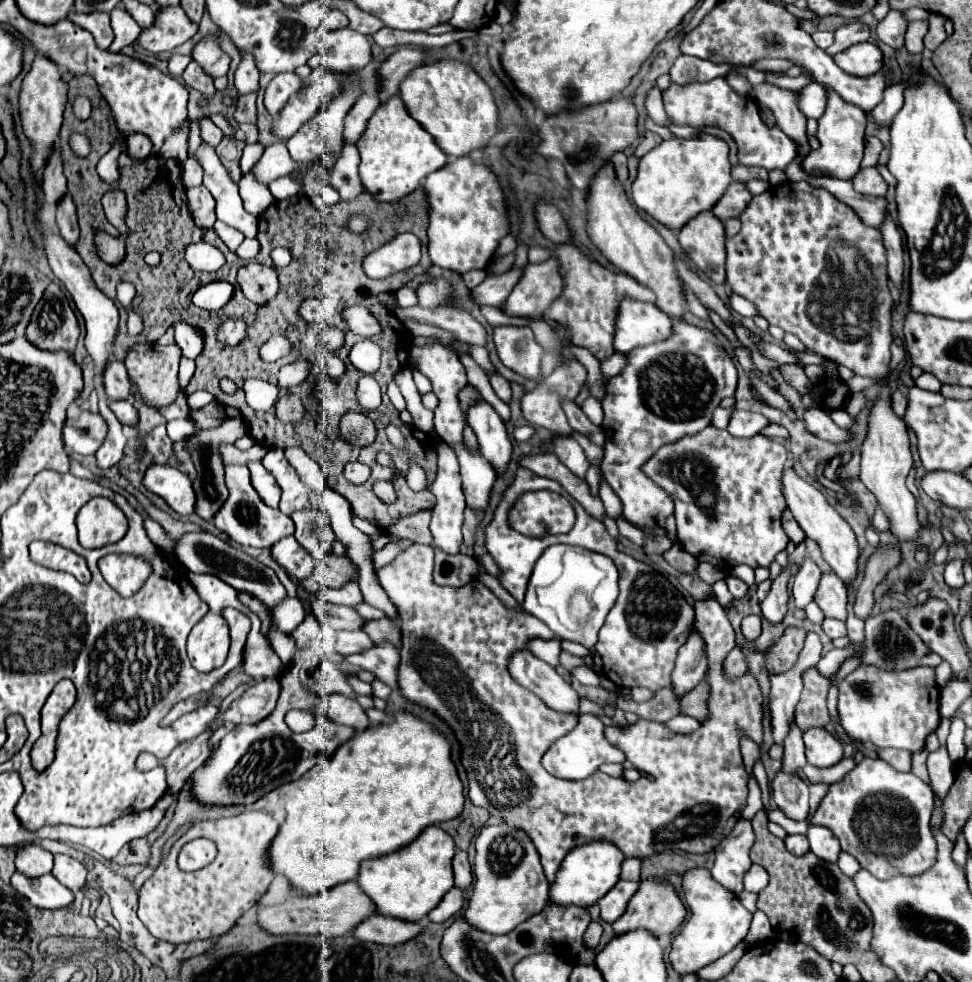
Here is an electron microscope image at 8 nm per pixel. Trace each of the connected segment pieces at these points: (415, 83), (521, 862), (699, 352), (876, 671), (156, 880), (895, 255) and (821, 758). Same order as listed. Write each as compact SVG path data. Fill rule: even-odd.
M458 60L424 62L400 82L400 94L408 114L416 118L450 156L466 156L470 150L484 148L498 132L494 96L470 64Z
M510 824L486 826L476 838L474 858L474 892L462 916L488 934L508 934L532 914L540 912L548 902L548 880L544 876L538 850L526 832Z
M672 318L672 334L662 342L626 352L626 368L606 380L604 432L606 454L602 478L622 502L622 516L638 528L666 528L666 518L674 512L670 496L646 478L640 466L660 446L676 442L686 434L704 430L722 398L736 392L736 366L720 338L706 328L698 328L680 318Z
M860 666L838 686L838 712L846 734L860 742L872 742L878 748L900 748L918 752L924 740L940 726L938 690L932 668L914 668L906 672L886 672L874 666Z
M242 812L237 816L221 818L213 821L203 821L194 824L186 834L182 834L168 852L168 856L162 860L162 864L154 870L154 874L144 882L140 888L140 908L138 908L138 918L144 922L148 932L156 936L158 940L166 940L170 944L184 944L184 942L194 942L194 940L208 940L208 938L218 938L230 932L236 924L236 920L254 908L258 900L264 896L268 890L274 872L268 864L268 848L274 836L278 834L278 822L274 820L272 814L268 812ZM192 838L208 838L216 844L218 856L212 864L208 864L204 870L198 872L182 872L176 866L176 856L181 847L192 840Z
M886 214L886 222L878 228L882 232L882 240L886 246L886 256L888 256L888 276L894 282L896 288L902 286L902 274L904 274L904 250L902 250L902 236L898 232L898 226Z
M826 728L806 730L804 744L806 744L806 758L812 766L828 768L842 760L842 754L844 754L842 742L836 736L832 736Z

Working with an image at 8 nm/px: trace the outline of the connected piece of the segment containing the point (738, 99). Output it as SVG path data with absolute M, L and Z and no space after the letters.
M714 78L710 82L694 82L688 86L678 86L672 84L664 94L664 108L672 124L680 126L692 126L692 128L702 128L702 126L718 126L726 130L738 144L738 160L744 166L760 166L766 170L780 168L784 170L794 158L796 158L796 142L792 138L786 138L786 134L778 128L772 126L768 128L758 112L758 104L754 102L752 96L742 96L734 92L726 78Z

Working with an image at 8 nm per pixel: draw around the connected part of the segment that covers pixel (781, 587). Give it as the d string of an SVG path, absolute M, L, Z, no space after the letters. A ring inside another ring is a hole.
M786 566L782 570L782 574L772 582L772 588L766 596L766 600L760 604L762 608L762 616L772 622L772 624L780 624L786 616L788 610L788 578L796 572L796 566Z

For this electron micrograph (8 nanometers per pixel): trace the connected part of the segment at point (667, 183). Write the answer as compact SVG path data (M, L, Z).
M698 134L688 140L662 140L640 160L636 180L632 182L632 198L636 206L656 222L672 230L680 230L690 218L714 208L732 182L730 170L728 144L716 136Z

